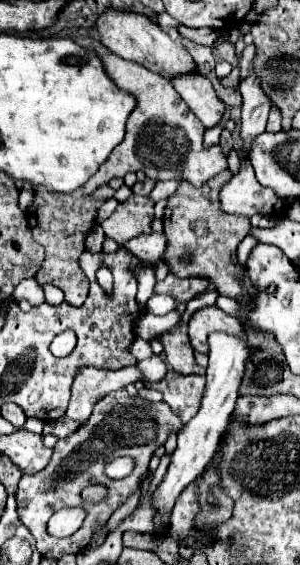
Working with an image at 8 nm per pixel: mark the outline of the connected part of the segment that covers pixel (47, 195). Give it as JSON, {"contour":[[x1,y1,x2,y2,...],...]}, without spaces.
{"contour":[[33,185,32,188,35,196,33,204,27,208,27,220,33,238,45,248,45,262,35,278,41,286,53,284,61,288,65,292,65,300,69,302,81,300,89,292,89,280,85,278,83,270,77,266,77,258,85,250,85,236,93,228,97,208,103,204,103,200,93,200,89,196,73,198,71,194,51,192,40,185]]}

